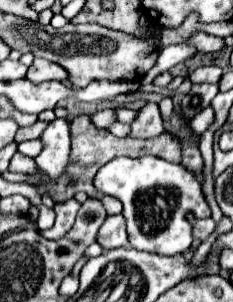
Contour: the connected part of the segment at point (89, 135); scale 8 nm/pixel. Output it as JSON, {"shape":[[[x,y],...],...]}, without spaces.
{"shape":[[[77,116],[75,120],[71,120],[71,154],[69,154],[69,164],[65,168],[65,172],[55,180],[51,180],[43,170],[37,170],[33,176],[39,180],[39,184],[35,184],[39,196],[47,194],[51,196],[55,202],[63,202],[63,200],[69,200],[75,192],[87,192],[89,198],[97,198],[103,202],[107,214],[119,214],[121,212],[121,204],[116,198],[111,196],[103,196],[99,194],[95,188],[93,188],[93,179],[97,171],[104,166],[109,160],[117,158],[117,156],[131,156],[131,158],[137,158],[137,156],[145,156],[145,154],[153,154],[153,156],[159,156],[167,162],[181,162],[181,144],[175,136],[171,136],[169,132],[163,132],[161,136],[157,138],[151,138],[151,140],[137,140],[137,138],[117,138],[113,136],[111,132],[107,130],[101,130],[101,128],[95,128],[93,122],[89,120],[89,116]]]}

